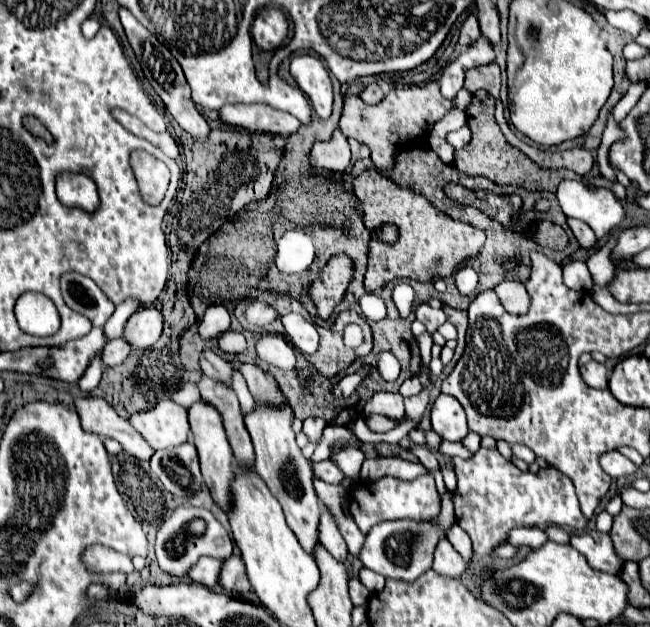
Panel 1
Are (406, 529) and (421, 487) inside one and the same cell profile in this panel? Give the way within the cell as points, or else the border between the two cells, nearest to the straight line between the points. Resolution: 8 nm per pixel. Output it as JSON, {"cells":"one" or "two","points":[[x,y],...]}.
{"cells":"two","points":[[365,534],[375,525],[385,521],[412,519],[418,522],[435,523],[440,515],[440,498]]}

